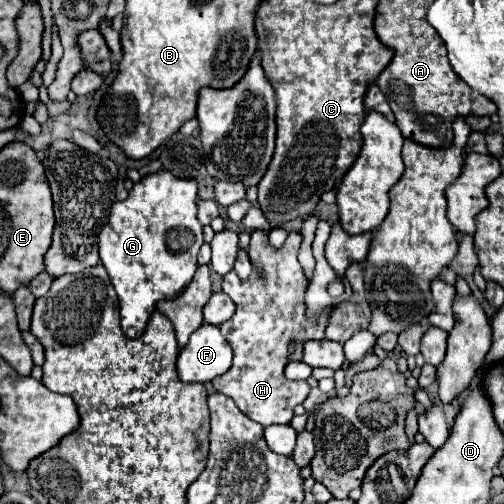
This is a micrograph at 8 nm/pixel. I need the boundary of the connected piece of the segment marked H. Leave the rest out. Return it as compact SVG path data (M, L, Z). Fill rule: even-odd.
M254 230L252 232L252 240L250 240L250 260L252 260L252 274L248 280L240 280L236 276L236 272L228 272L224 276L224 282L222 282L222 290L232 298L232 302L236 304L236 312L230 320L226 320L220 330L224 334L224 338L230 342L232 350L234 350L234 360L232 360L232 366L228 372L224 372L222 376L218 376L216 380L212 380L214 388L226 396L230 396L236 406L254 422L262 424L262 426L270 426L270 424L290 424L292 420L292 410L296 404L302 404L310 392L310 386L300 380L300 382L292 382L292 380L286 380L284 378L284 366L290 362L290 360L300 360L300 352L302 352L302 344L306 340L312 340L312 338L324 338L324 324L326 324L326 318L328 318L328 312L320 318L320 322L310 322L306 320L304 316L304 292L306 292L306 286L308 286L308 280L302 272L302 266L298 264L298 248L300 248L300 242L302 242L302 236L298 232L290 232L288 234L288 240L284 244L284 248L280 250L274 250L270 244L268 244L268 236L260 230ZM290 340L296 340L298 342L298 348L296 352L288 352L288 344Z

